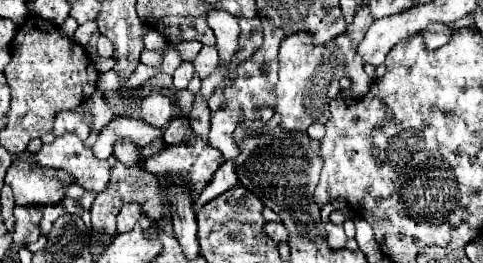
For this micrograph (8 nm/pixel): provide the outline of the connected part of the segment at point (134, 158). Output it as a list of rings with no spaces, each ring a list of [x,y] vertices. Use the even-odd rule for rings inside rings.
[[[122,139],[114,145],[114,155],[116,159],[124,165],[124,167],[138,167],[140,161],[142,161],[142,155],[140,155],[140,149],[138,145],[134,145],[132,141],[128,139]]]

